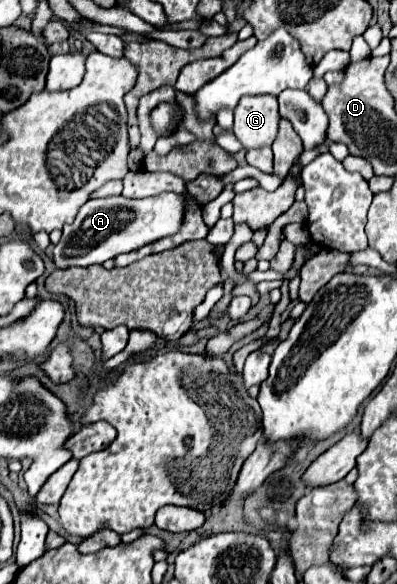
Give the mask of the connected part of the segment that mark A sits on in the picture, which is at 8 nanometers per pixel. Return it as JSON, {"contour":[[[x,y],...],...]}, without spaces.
{"contour":[[[162,193],[150,199],[126,199],[122,195],[108,199],[92,199],[80,207],[72,225],[66,225],[62,239],[52,249],[52,261],[56,269],[66,267],[90,267],[102,265],[122,253],[134,251],[160,237],[174,235],[182,225],[182,211],[186,207],[186,195]]]}

